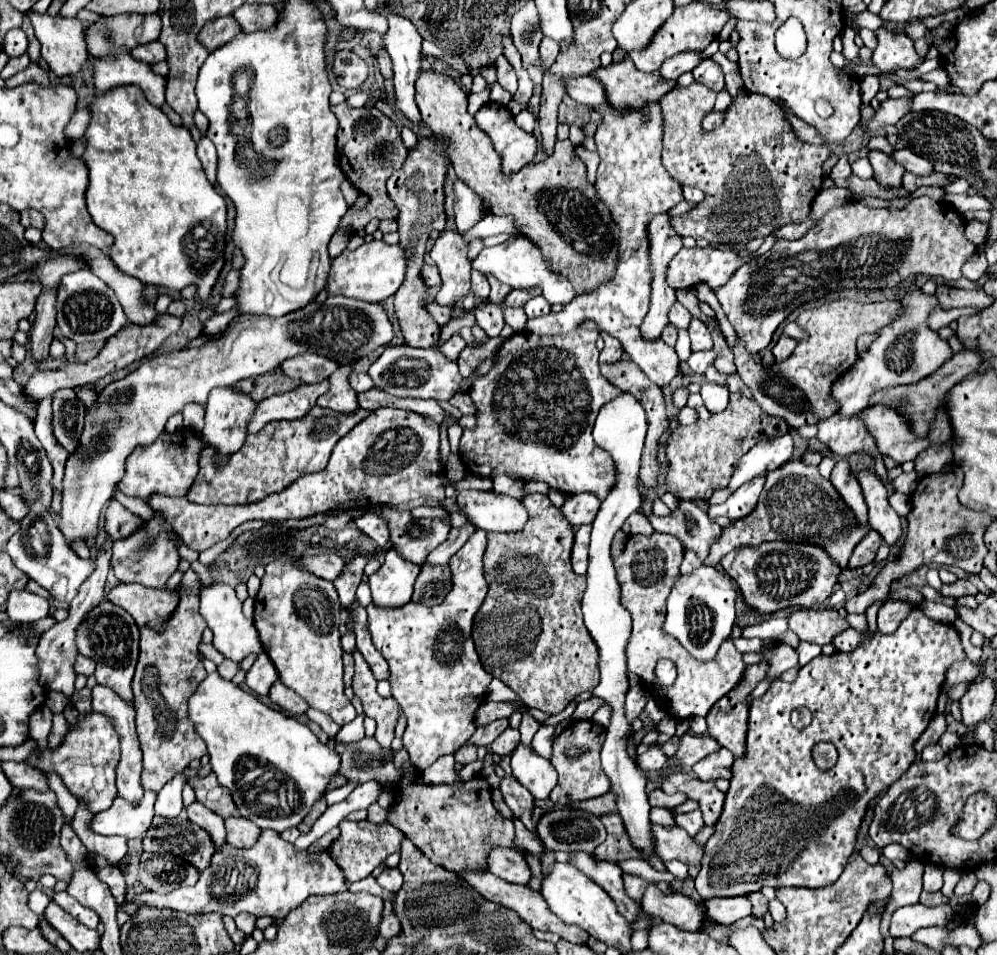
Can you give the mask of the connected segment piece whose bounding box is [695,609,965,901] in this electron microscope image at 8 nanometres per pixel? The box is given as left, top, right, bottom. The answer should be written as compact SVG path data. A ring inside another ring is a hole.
M915 609L915 611L911 611L905 617L905 621L899 625L899 629L895 633L891 633L891 635L875 633L871 639L865 639L853 653L837 653L837 655L831 655L831 657L819 655L811 663L807 663L805 667L799 669L797 679L793 683L785 683L785 681L777 679L763 697L753 699L751 701L751 709L749 709L747 753L745 753L745 757L735 761L733 779L731 779L731 787L727 791L723 815L719 817L719 821L715 825L713 837L705 845L705 855L701 859L701 871L699 871L697 879L695 879L695 889L701 895L701 899L707 901L707 899L713 899L713 897L749 895L749 893L759 891L765 885L769 885L773 889L777 889L777 887L811 887L811 889L817 889L817 887L833 885L839 879L839 875L843 873L843 867L845 867L849 855L855 849L855 835L857 835L857 829L863 823L867 807L871 805L871 801L875 797L879 797L883 791L887 791L889 785L895 783L909 769L909 765L915 761L913 743L919 739L919 735L925 731L927 723L933 719L933 713L935 713L935 707L937 707L939 689L941 689L941 683L945 681L947 669L955 661L961 661L961 659L965 659L965 653L963 653L961 639L957 635L955 627L953 625L945 625L945 623L937 623L937 621L925 617L921 611ZM797 707L807 707L811 711L811 715L813 715L813 721L807 727L803 727L803 729L797 729L797 727L791 725L791 711L795 711ZM819 741L829 741L839 751L839 761L829 771L819 771L817 765L813 763L811 749Z

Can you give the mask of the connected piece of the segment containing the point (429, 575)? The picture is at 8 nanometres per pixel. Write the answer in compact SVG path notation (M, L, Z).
M423 565L415 583L413 599L423 605L439 605L451 591L451 583L449 565Z

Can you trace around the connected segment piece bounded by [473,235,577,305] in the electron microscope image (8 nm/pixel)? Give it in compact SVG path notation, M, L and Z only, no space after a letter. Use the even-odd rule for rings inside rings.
M515 237L515 239L507 239L505 243L497 245L497 247L487 247L483 249L477 259L473 261L473 269L481 271L481 273L493 273L501 283L513 287L513 289L531 289L531 287L541 287L545 293L543 297L555 305L555 303L561 303L561 305L567 305L571 299L577 297L573 285L559 273L555 273L551 269L551 263L541 255L539 247L527 239L527 237Z

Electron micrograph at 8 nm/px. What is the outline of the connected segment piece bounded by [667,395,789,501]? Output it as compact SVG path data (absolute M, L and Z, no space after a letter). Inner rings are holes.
M731 395L731 403L725 411L711 415L709 421L697 421L693 425L677 427L667 445L669 473L667 487L683 501L709 499L717 489L725 489L739 459L761 439L783 435L789 425L761 411L761 407L743 395Z

